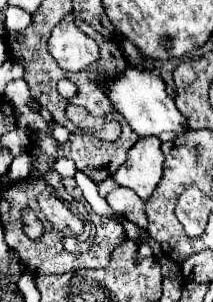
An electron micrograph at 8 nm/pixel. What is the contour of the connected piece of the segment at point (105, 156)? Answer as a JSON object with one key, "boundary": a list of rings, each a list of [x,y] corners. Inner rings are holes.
{"boundary":[[[120,119],[120,123],[122,123],[122,135],[116,141],[112,141],[112,143],[102,141],[98,137],[84,137],[84,135],[74,135],[72,133],[66,143],[58,145],[58,141],[54,141],[52,137],[48,137],[44,131],[34,133],[34,143],[40,145],[40,147],[44,147],[44,151],[48,151],[48,155],[54,155],[56,159],[58,157],[72,159],[82,173],[86,173],[92,181],[98,183],[98,181],[102,181],[102,179],[106,179],[106,177],[110,177],[110,175],[116,173],[116,167],[120,167],[120,163],[124,163],[124,159],[126,159],[126,151],[138,141],[138,135],[130,129],[130,125],[124,119]]]}

